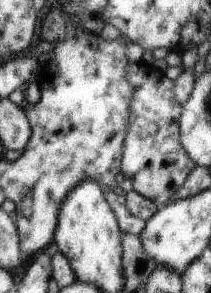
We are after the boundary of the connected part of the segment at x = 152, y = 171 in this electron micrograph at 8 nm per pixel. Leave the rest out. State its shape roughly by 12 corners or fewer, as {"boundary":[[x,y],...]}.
{"boundary":[[143,61],[120,175],[157,206],[195,162],[181,144],[173,81]]}

